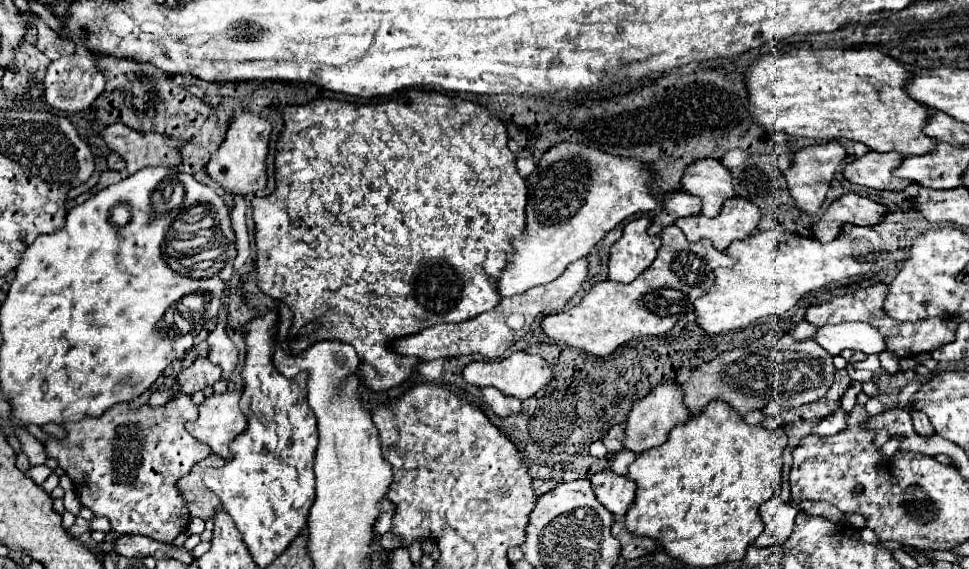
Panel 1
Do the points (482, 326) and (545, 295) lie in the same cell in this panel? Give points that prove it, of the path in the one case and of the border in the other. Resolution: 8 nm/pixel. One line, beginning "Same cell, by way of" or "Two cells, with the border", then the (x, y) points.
Same cell, by way of (484, 323)

